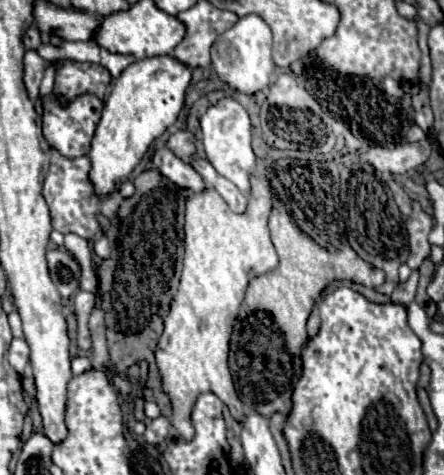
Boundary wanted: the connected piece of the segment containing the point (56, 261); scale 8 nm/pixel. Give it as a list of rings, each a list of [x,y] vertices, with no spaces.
[[[50,248],[46,252],[46,258],[48,258],[52,282],[58,288],[60,296],[70,298],[72,294],[76,294],[80,290],[80,286],[78,286],[80,266],[78,266],[76,258],[62,248]]]

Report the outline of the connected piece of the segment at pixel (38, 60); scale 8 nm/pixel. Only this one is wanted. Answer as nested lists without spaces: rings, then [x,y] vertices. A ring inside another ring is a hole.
[[[26,50],[24,54],[24,84],[28,90],[28,96],[32,100],[38,98],[38,88],[44,76],[44,68],[46,68],[46,60],[36,52],[36,50]]]

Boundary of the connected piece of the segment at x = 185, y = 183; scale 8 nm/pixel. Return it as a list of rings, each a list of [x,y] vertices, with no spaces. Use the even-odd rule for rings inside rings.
[[[160,148],[154,152],[154,166],[166,176],[170,178],[174,184],[188,188],[192,192],[202,192],[206,188],[202,176],[190,166],[186,164],[182,158],[178,158],[170,148]]]

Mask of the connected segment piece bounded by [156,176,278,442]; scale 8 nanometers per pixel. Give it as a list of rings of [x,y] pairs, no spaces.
[[[256,176],[252,178],[252,194],[248,200],[246,214],[234,214],[222,196],[210,188],[186,200],[184,268],[178,292],[164,318],[164,332],[156,348],[156,364],[162,374],[162,386],[174,408],[170,422],[180,438],[188,442],[194,438],[190,414],[200,394],[216,394],[228,406],[234,420],[242,422],[246,418],[228,370],[228,342],[250,280],[272,272],[278,266],[278,254],[268,232],[272,192],[264,190]]]

